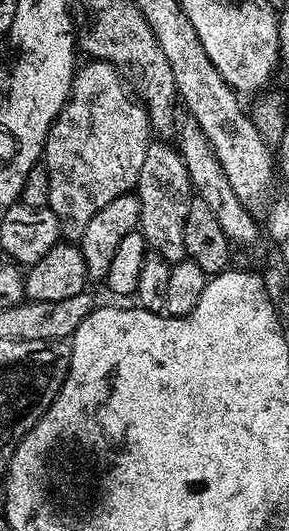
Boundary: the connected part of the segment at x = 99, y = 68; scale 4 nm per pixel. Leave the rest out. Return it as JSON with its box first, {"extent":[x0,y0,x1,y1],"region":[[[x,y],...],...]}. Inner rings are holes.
{"extent":[43,60,153,241],"region":[[[90,60],[86,63],[76,70],[71,96],[51,126],[43,148],[43,159],[49,173],[47,206],[57,217],[62,238],[67,241],[79,241],[89,221],[105,205],[128,194],[136,186],[146,151],[151,146],[149,135],[153,130],[145,105],[128,91],[119,70],[105,61]]]}

